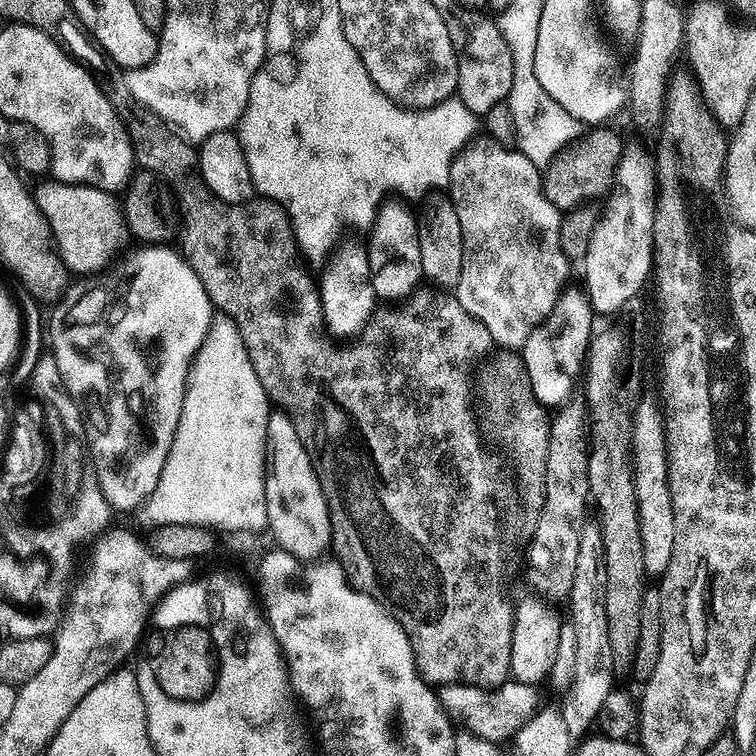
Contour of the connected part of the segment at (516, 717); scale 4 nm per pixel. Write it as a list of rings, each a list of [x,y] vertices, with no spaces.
[[[459,682],[445,684],[448,685],[438,692],[440,704],[445,712],[455,717],[457,721],[462,720],[467,731],[486,738],[491,744],[497,746],[503,745],[503,740],[511,741],[516,732],[522,730],[522,726],[526,726],[526,722],[542,704],[539,694],[536,693],[538,688],[535,684],[505,682],[497,688],[479,688],[473,684]]]

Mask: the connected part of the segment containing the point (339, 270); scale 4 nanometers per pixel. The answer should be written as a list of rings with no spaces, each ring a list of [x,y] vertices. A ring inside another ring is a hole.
[[[361,247],[337,251],[327,263],[324,277],[318,280],[320,305],[324,315],[323,327],[327,335],[355,338],[368,325],[378,308],[378,301],[372,289],[372,276],[368,265],[368,253]]]

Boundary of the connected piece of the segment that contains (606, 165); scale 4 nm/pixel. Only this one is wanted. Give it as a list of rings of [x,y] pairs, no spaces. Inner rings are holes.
[[[592,126],[563,148],[542,172],[544,193],[561,213],[599,201],[611,193],[616,182],[616,171],[623,158],[626,140],[612,126]]]

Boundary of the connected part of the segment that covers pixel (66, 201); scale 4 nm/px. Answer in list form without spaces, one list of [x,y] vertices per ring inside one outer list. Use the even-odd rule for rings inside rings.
[[[48,178],[34,188],[34,199],[45,223],[48,224],[51,243],[61,264],[69,273],[92,272],[100,268],[112,256],[120,232],[125,231],[121,209],[114,201],[113,193],[103,192],[85,184],[63,184],[55,178]]]

